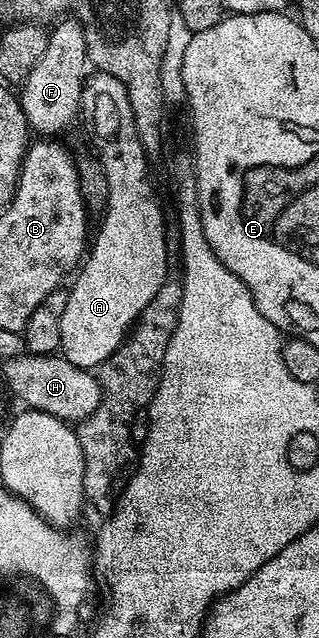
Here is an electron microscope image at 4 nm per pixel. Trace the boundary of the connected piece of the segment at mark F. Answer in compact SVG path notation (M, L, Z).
M69 18L60 19L50 29L45 54L36 62L33 70L29 70L18 93L19 105L23 108L28 129L32 133L39 132L35 134L42 134L47 138L54 137L59 134L55 132L70 126L75 111L78 108L80 111L85 81L89 76L89 71L87 72L89 61L82 23L75 18L65 19Z

